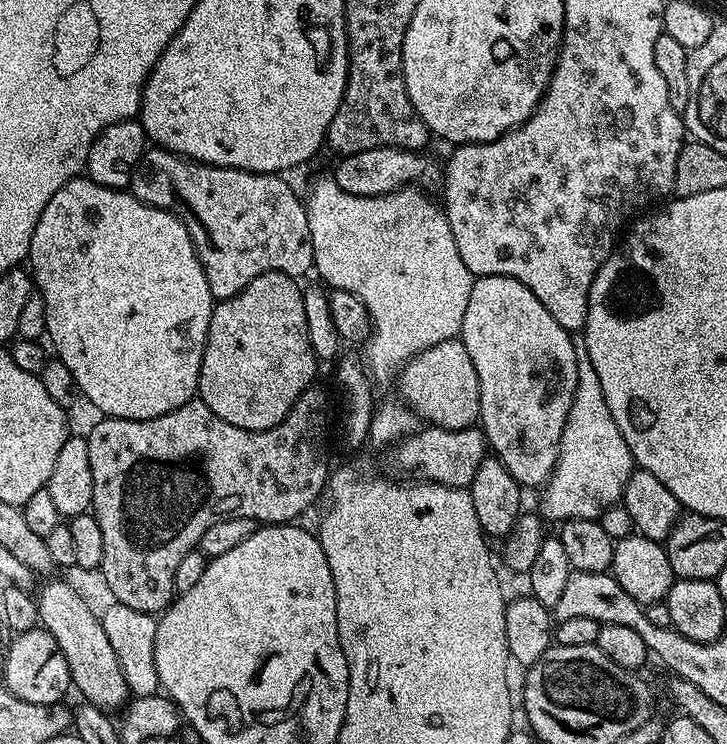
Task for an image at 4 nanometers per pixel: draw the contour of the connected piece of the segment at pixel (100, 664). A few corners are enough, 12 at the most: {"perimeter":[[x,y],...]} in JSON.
{"perimeter":[[64,580],[34,596],[72,688],[105,710],[130,691],[94,610]]}

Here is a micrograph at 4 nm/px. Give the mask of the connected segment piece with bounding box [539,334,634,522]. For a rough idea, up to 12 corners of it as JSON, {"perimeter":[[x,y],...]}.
{"perimeter":[[572,336],[578,386],[545,521],[599,520],[619,505],[634,461]]}

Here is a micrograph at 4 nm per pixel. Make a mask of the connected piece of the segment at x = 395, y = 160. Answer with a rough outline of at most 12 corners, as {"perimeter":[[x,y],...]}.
{"perimeter":[[362,150],[337,159],[346,194],[385,196],[442,180],[423,151]]}

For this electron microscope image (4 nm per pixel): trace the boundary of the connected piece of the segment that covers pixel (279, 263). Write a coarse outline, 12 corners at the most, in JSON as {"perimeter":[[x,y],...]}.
{"perimeter":[[152,146],[131,176],[180,218],[217,301],[314,268],[308,210],[271,172]]}

